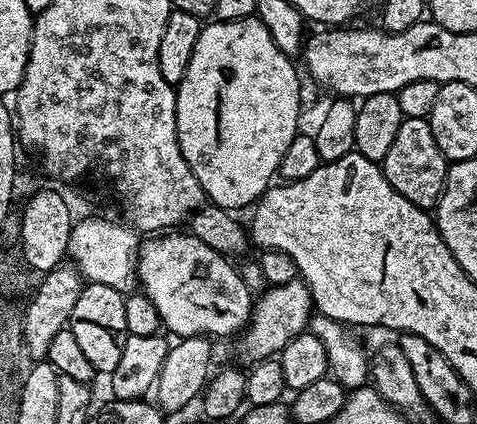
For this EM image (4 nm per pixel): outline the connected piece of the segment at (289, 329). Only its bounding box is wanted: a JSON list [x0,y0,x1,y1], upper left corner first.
[237,279,313,363]

